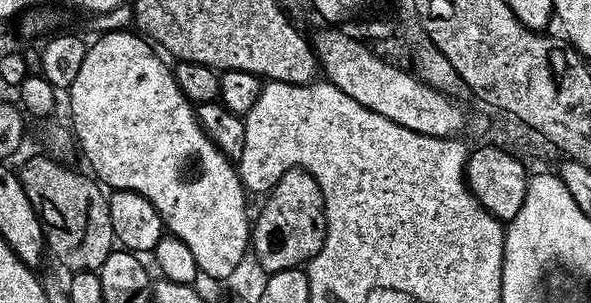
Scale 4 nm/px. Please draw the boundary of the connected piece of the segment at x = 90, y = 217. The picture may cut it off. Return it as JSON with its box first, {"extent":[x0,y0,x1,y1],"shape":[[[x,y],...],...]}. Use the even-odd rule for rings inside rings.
{"extent":[18,157,117,273],"shape":[[[51,157],[31,159],[27,171],[20,170],[18,176],[44,225],[50,254],[55,254],[61,266],[72,267],[72,272],[98,273],[117,247],[109,215],[109,199],[106,194],[103,196],[104,188],[94,178],[86,179],[71,169]]]}

